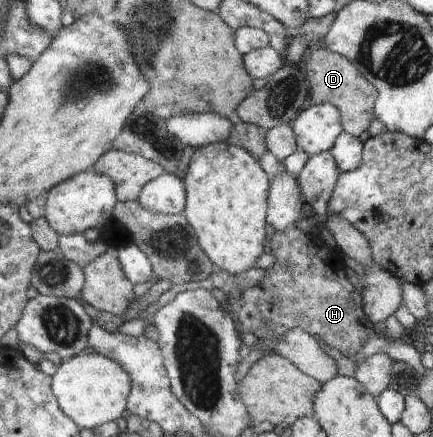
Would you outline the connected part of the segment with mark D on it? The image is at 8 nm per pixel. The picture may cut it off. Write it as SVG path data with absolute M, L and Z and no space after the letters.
M322 44L312 46L309 58L304 64L309 80L312 81L311 104L336 105L340 109L343 130L356 137L363 134L369 128L369 120L373 120L375 98L379 98L375 86L347 57L330 51Z

